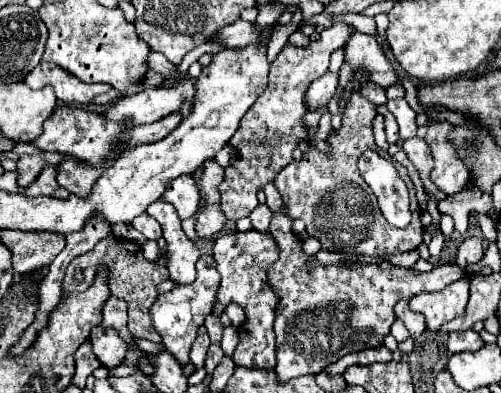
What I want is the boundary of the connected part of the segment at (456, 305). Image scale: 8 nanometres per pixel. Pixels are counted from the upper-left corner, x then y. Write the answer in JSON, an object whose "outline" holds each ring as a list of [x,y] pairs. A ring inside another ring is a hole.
{"outline":[[[461,278],[439,292],[423,292],[419,296],[413,296],[409,308],[425,316],[427,330],[437,332],[441,324],[465,312],[467,298],[469,298],[469,280]]]}

